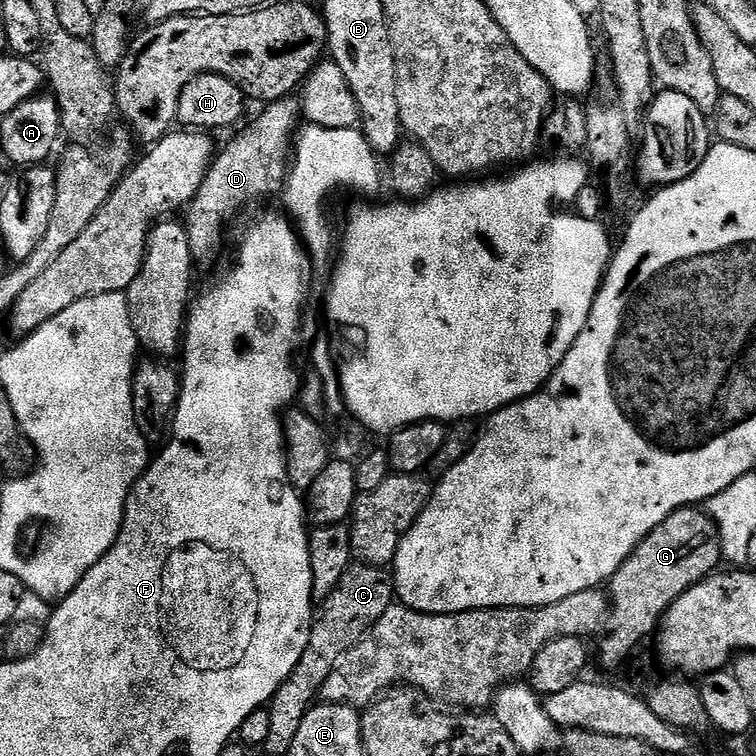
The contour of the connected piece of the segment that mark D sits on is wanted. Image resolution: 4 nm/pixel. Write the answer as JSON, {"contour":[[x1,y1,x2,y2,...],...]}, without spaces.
{"contour":[[292,98,273,100,261,108,264,109,260,117,249,128,241,127,241,132,215,155,198,194,187,205,188,220,185,219,183,225,188,231,190,254,197,265,208,264,219,254,224,244,224,227,228,220,239,214,240,208,255,200,281,195,281,185,289,173,290,153,298,132,296,123,301,123,302,113,299,103]]}

